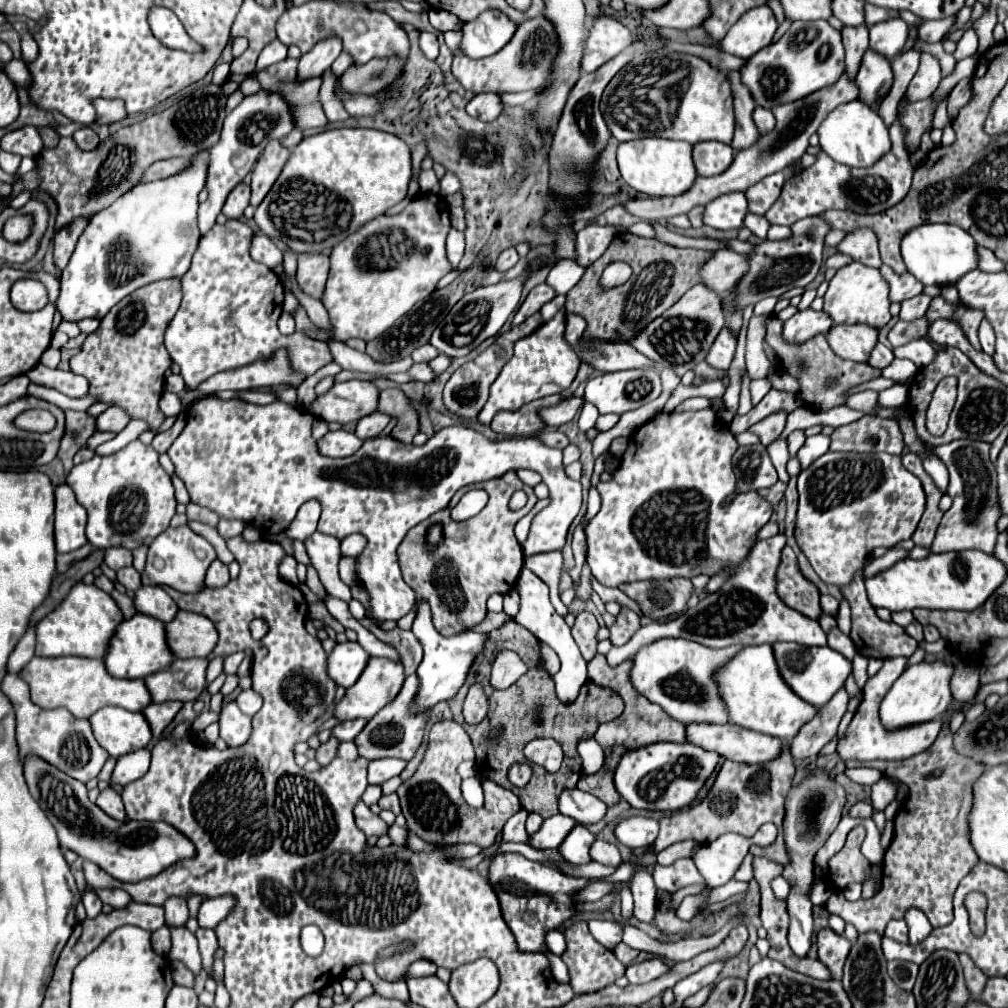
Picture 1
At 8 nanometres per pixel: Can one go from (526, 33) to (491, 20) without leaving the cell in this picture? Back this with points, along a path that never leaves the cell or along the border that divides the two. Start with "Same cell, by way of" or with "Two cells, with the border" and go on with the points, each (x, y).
Two cells, with the border (479, 58), (492, 56), (499, 52), (499, 50), (502, 50), (503, 46), (506, 46), (513, 37), (518, 25)

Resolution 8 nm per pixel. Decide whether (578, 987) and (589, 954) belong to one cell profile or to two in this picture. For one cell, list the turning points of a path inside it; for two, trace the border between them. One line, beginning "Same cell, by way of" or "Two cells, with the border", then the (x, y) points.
Same cell, by way of (587, 966)

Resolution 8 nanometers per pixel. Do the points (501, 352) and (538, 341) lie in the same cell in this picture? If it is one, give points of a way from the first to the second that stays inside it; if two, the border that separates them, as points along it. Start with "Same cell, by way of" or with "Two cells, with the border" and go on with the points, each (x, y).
Two cells, with the border (490, 390), (493, 382), (501, 373), (503, 366), (513, 357), (514, 345), (521, 338), (526, 338), (529, 334), (532, 334), (544, 323)

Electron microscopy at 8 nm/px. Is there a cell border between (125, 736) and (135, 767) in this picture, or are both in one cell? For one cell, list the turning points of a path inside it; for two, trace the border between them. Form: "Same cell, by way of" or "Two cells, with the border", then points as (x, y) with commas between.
Two cells, with the border (116, 759), (122, 758), (123, 756), (130, 754), (131, 752), (135, 752), (135, 750), (142, 750), (143, 748), (147, 747)

